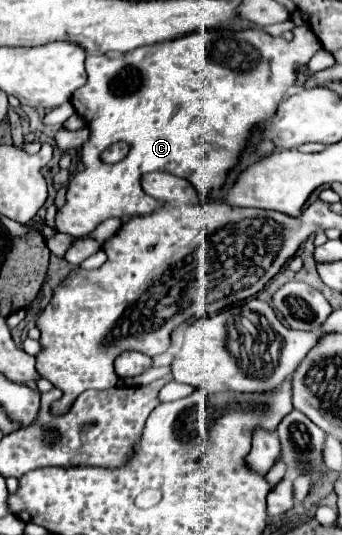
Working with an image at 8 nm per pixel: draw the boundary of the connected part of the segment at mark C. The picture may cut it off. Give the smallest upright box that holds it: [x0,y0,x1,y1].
[58,25,321,237]

